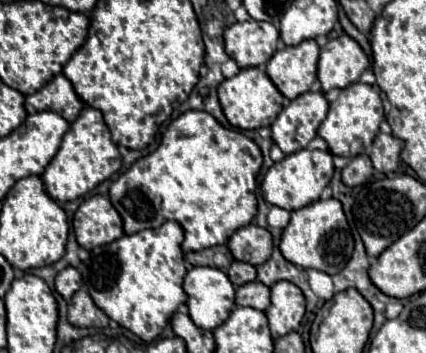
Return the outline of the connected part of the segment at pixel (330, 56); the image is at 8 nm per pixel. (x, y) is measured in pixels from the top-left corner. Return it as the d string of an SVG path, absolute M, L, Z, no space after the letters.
M347 34L335 38L335 40L329 40L327 46L321 50L321 56L319 56L319 64L317 64L317 80L321 82L321 90L323 92L329 92L333 88L345 88L353 82L359 80L361 72L369 66L369 60L365 56L365 52L361 50L361 46Z

